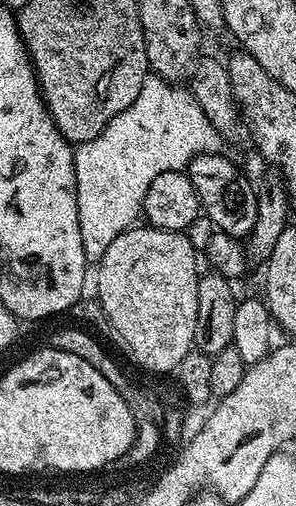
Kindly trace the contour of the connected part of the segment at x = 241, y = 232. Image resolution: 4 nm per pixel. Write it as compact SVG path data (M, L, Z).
M226 153L202 154L190 162L188 174L199 195L205 218L214 222L215 228L232 237L245 240L256 225L258 191L250 179L229 159Z

